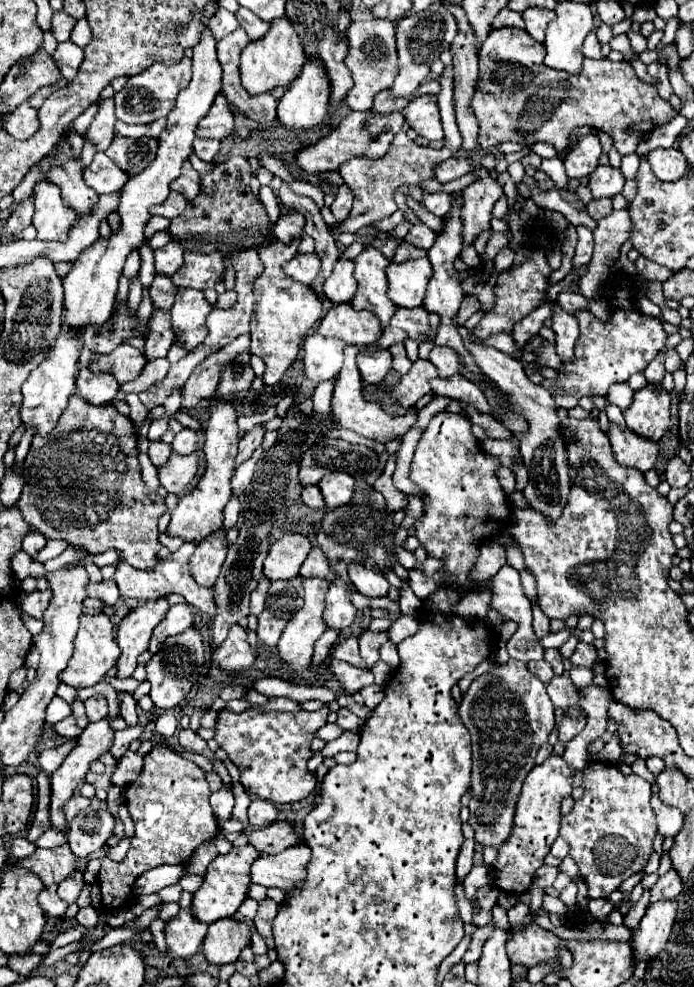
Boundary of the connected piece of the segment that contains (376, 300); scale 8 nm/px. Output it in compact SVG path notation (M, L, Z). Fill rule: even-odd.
M365 247L363 253L355 257L355 279L359 287L351 299L351 305L355 309L371 311L381 321L381 329L389 327L389 319L397 309L387 297L387 265L389 261L385 259L385 255L373 247Z

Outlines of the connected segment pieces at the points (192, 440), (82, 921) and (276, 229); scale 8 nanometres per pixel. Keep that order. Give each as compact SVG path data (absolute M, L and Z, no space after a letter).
M183 429L173 439L173 451L179 455L189 455L195 451L195 447L197 447L197 435L193 429Z
M83 907L77 913L75 919L77 919L79 925L83 925L89 931L95 931L95 927L97 927L97 911L95 911L95 907Z
M283 213L277 223L273 225L273 235L283 241L283 243L291 243L295 235L299 235L305 227L305 217L301 213Z

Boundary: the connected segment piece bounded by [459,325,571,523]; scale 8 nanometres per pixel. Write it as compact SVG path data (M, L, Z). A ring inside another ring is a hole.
M463 325L459 327L459 333L465 341L465 347L473 353L479 369L487 377L491 377L497 383L497 387L505 393L505 397L511 405L509 411L527 421L529 429L523 433L515 433L515 437L519 439L519 451L521 451L523 463L529 471L529 485L523 489L523 497L531 509L545 515L545 519L549 519L549 523L555 523L561 517L561 511L565 509L571 479L569 479L567 445L565 445L565 437L561 435L561 429L559 429L557 405L555 405L551 393L547 389L543 389L541 385L531 383L527 379L521 363L517 359L513 359L511 355L505 355L493 347L483 347L483 345L471 343L469 331Z

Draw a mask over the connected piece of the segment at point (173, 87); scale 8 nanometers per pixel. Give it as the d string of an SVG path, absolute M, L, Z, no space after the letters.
M183 57L181 63L175 65L163 65L163 63L153 63L145 71L131 75L125 83L125 87L115 93L115 107L117 107L117 119L123 123L151 123L157 117L167 117L169 111L173 109L173 103L177 99L177 93L187 87L191 79L191 59Z

